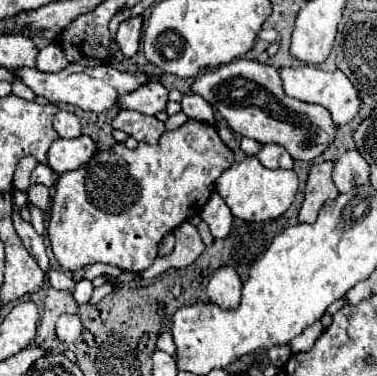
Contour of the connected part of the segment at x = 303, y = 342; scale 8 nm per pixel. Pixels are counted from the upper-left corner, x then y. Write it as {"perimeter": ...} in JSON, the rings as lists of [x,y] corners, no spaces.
{"perimeter":[[[315,322],[313,326],[305,328],[299,336],[295,336],[295,338],[289,342],[291,352],[293,352],[293,354],[299,354],[299,352],[307,352],[307,350],[311,350],[313,344],[315,344],[315,340],[317,340],[317,336],[319,336],[321,332],[323,332],[321,322]]]}

